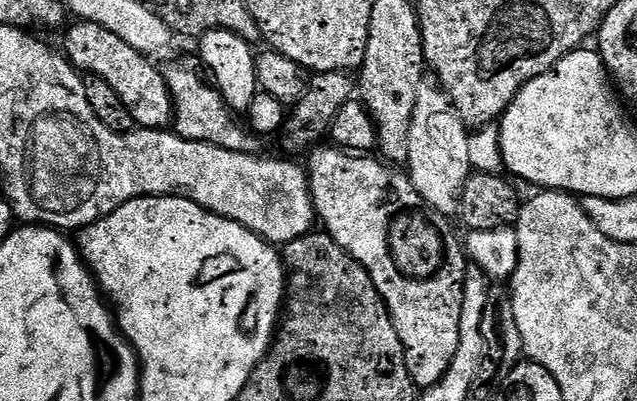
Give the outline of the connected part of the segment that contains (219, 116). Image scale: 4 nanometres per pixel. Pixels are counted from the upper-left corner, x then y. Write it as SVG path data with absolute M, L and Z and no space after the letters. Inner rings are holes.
M174 63L170 68L165 68L166 84L170 90L170 100L174 102L172 116L172 130L174 134L197 143L207 143L213 147L223 147L236 153L245 155L258 155L259 136L250 130L245 122L242 123L237 114L230 110L224 102L218 88L206 83L190 67L181 67Z

